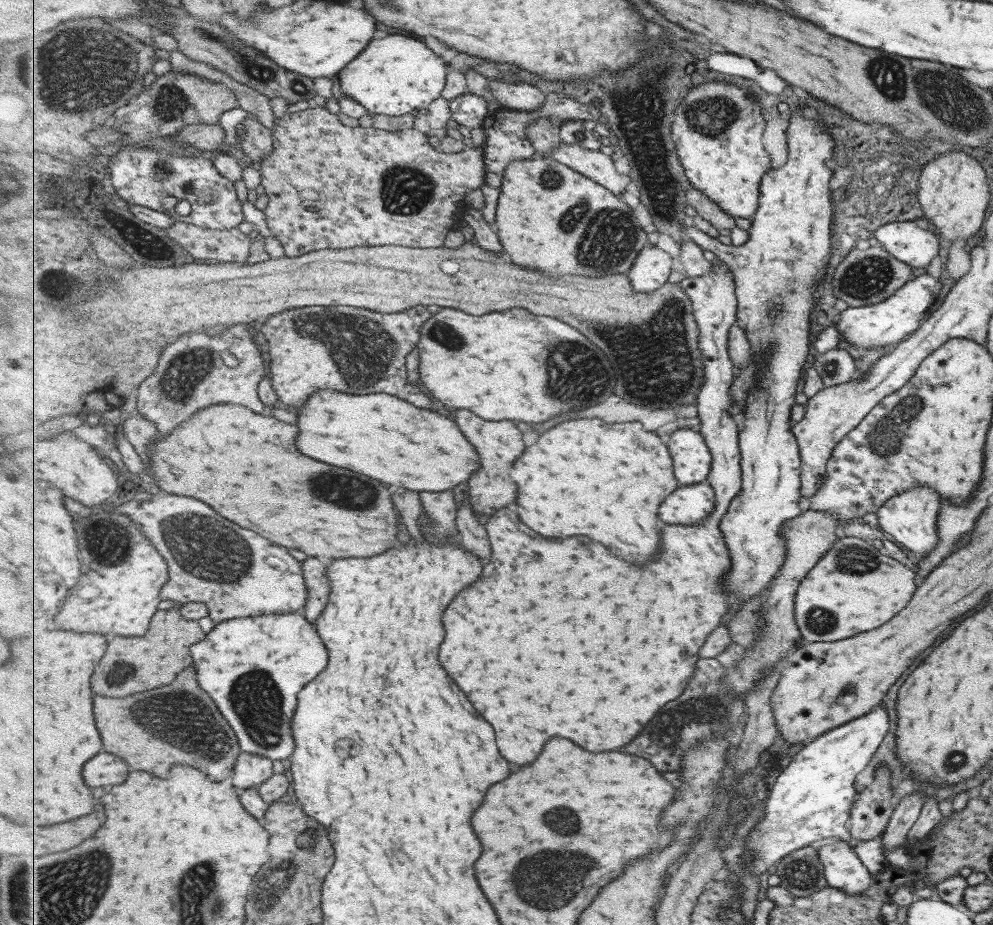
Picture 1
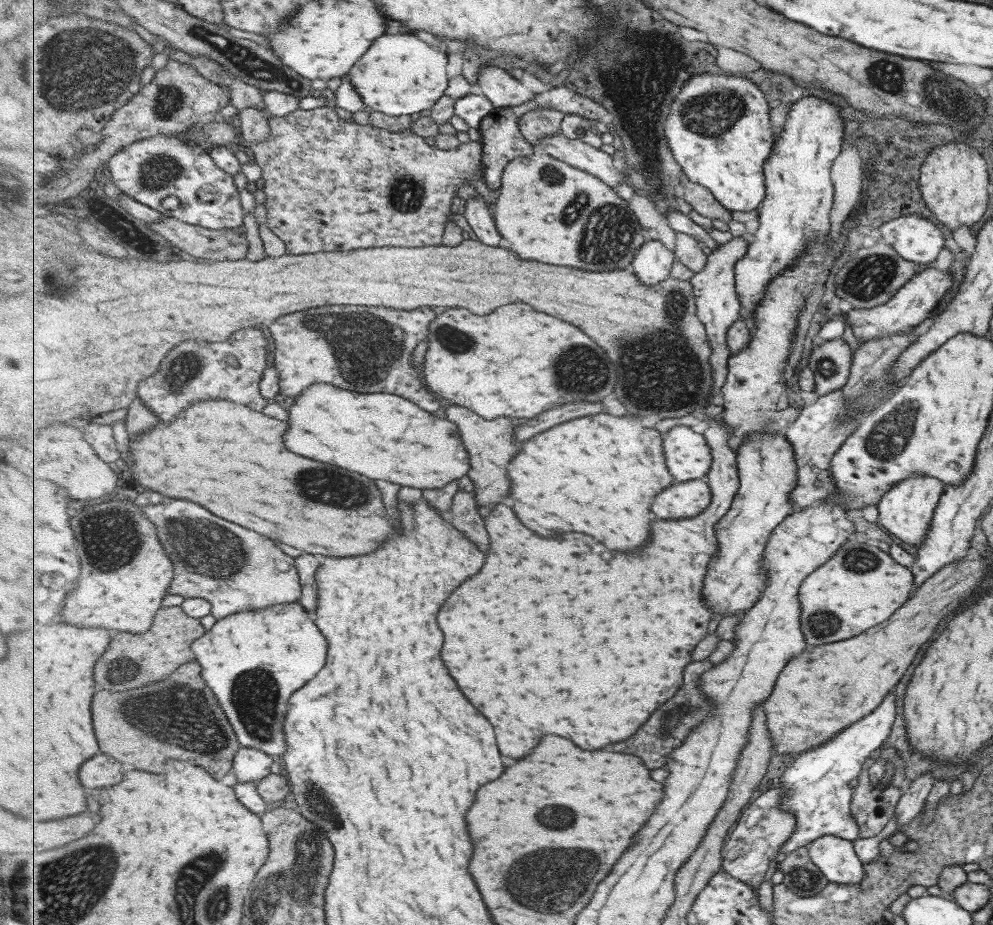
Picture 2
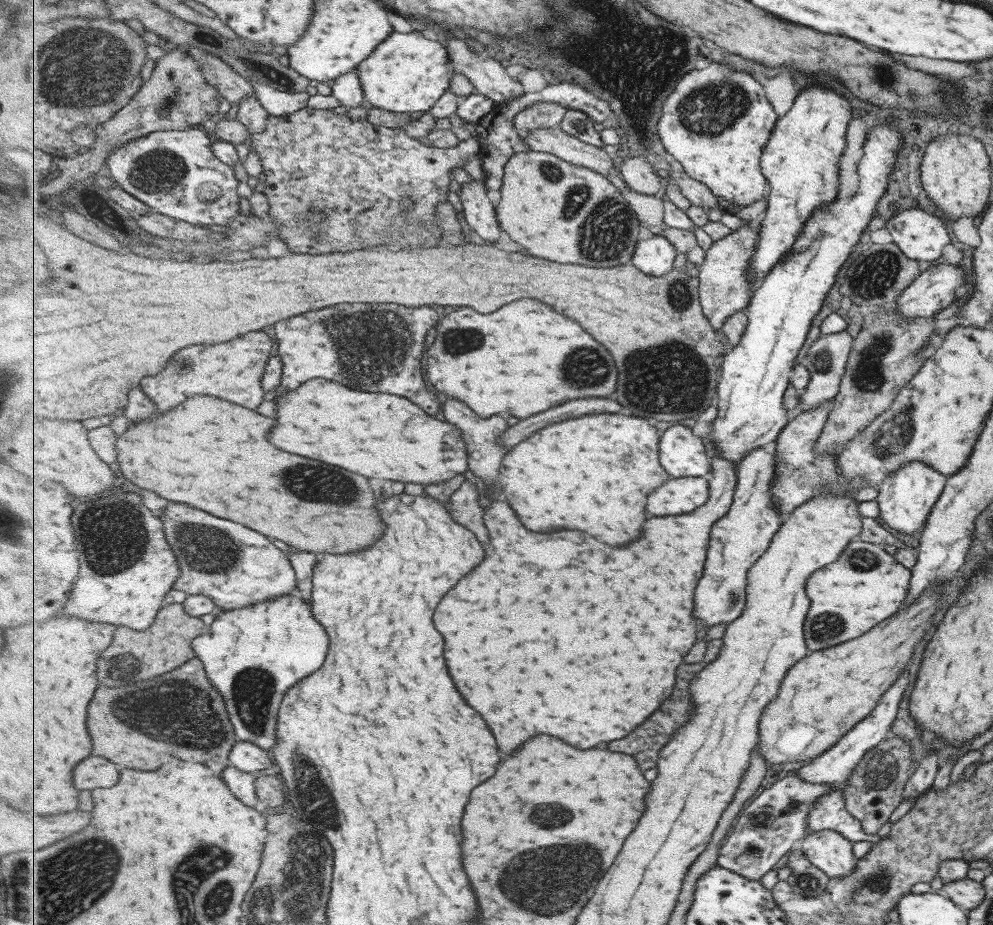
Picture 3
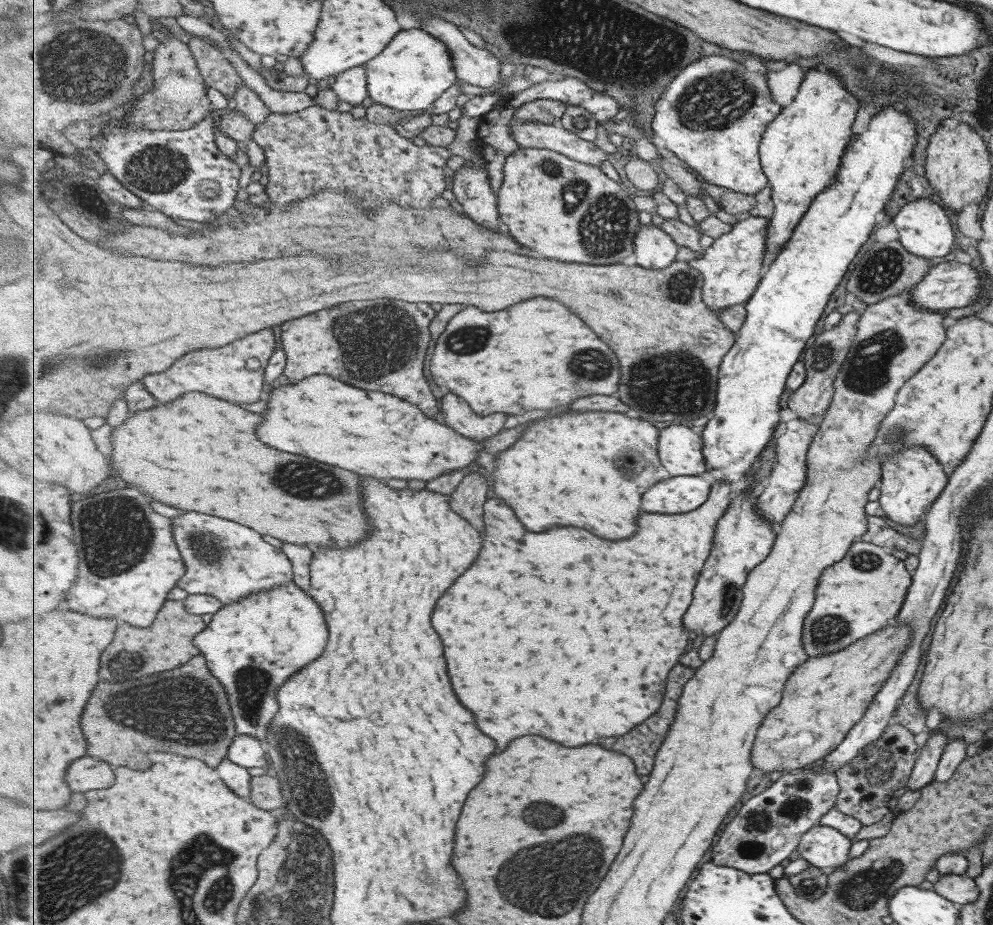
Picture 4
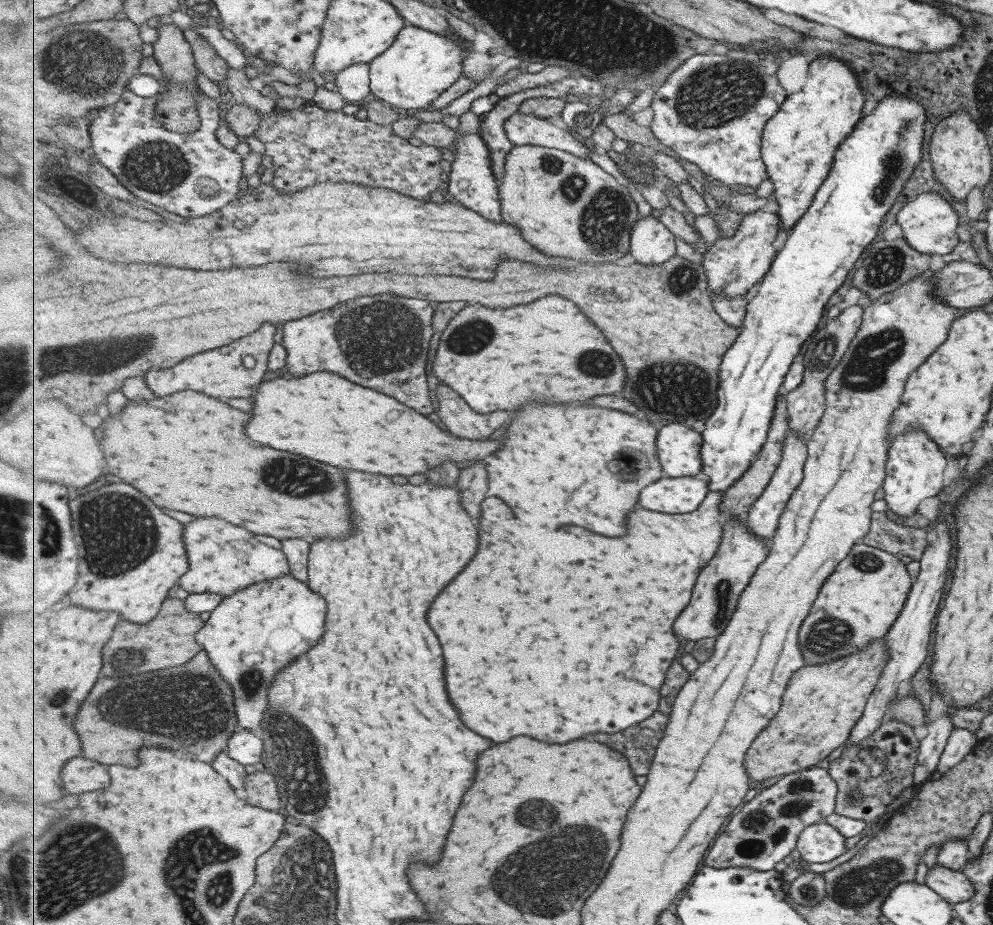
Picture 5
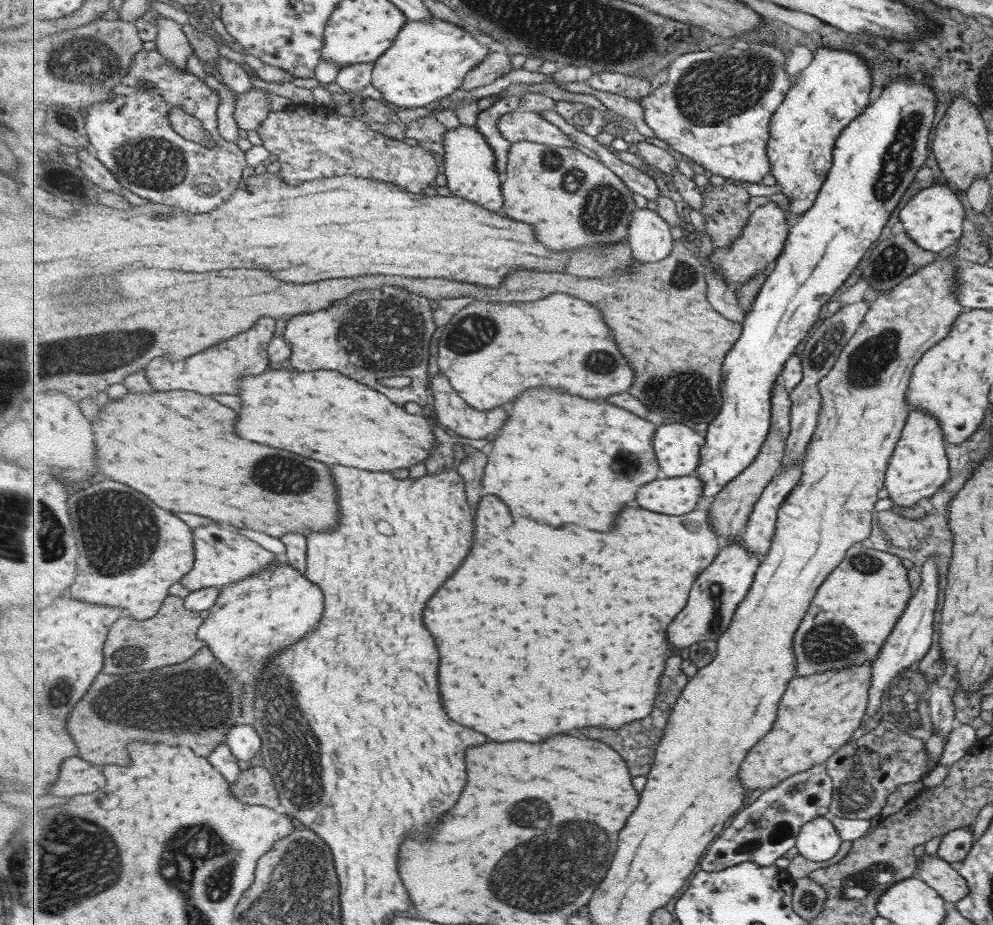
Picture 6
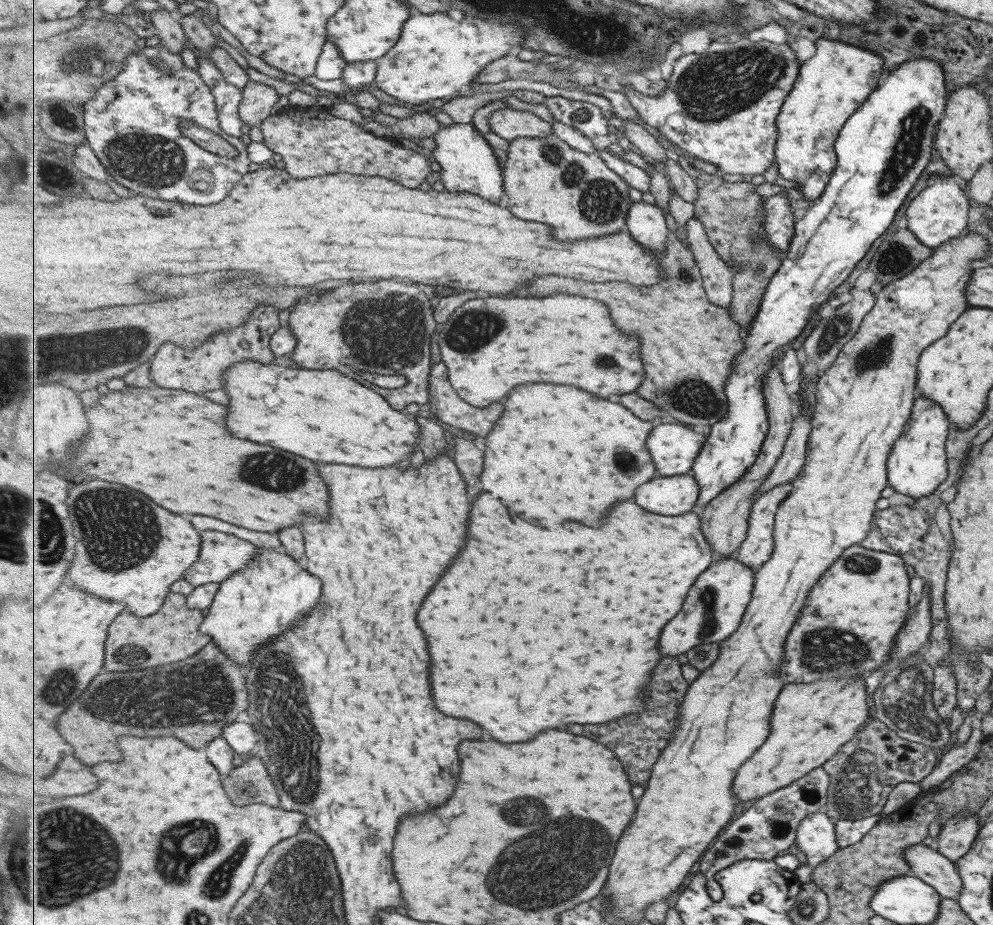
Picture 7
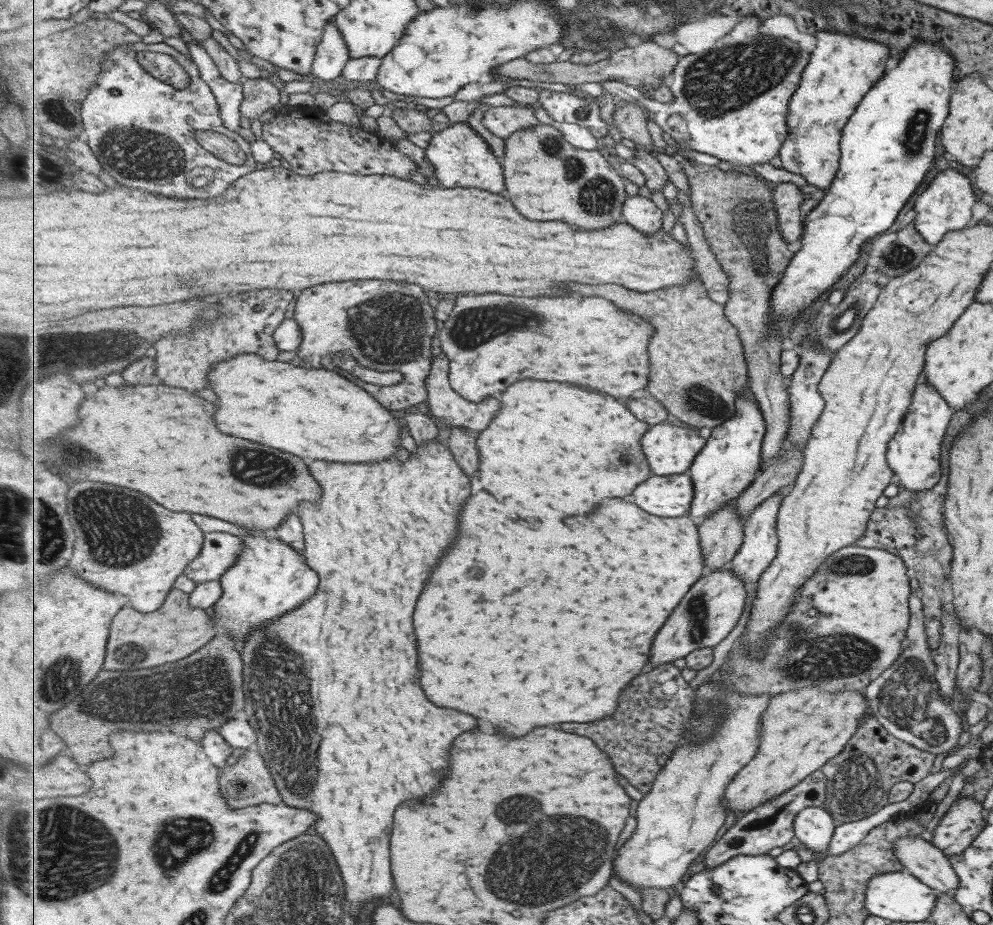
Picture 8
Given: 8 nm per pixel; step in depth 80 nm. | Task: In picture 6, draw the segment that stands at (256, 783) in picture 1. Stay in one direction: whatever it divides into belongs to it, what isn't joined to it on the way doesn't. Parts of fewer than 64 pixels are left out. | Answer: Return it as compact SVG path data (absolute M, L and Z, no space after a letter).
M238 724L231 727L226 743L239 760L250 762L254 758L255 763L255 758L260 759L262 738L254 725Z

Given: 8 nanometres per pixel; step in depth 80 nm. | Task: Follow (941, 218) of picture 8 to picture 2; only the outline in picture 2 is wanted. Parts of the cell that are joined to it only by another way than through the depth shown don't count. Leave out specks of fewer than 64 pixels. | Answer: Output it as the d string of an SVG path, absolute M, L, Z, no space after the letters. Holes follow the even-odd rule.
M916 213L899 216L879 226L879 234L905 260L929 264L943 247L941 229ZM931 266L913 275L897 292L888 298L887 302L873 308L851 309L845 313L847 325L851 327L854 338L861 341L875 340L881 336L891 336L897 332L905 332L909 328L915 328L923 320L933 314L937 304L943 300L943 296L949 292L953 280L946 271L939 271Z

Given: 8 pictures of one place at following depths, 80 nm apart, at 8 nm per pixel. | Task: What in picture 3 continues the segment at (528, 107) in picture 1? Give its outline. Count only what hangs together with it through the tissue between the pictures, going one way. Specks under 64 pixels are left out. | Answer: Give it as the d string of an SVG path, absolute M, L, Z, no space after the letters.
M445 32L447 47L453 52L452 60L456 62L455 73L464 74L477 88L478 92L492 98L496 104L510 103L523 96L523 84L511 78L496 58L487 57L485 53L471 51L467 42L457 38L451 32Z

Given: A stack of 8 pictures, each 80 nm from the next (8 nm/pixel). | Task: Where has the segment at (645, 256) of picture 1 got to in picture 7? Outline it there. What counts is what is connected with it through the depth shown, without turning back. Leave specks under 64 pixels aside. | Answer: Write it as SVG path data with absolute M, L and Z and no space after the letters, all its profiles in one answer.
M641 200L632 204L627 219L628 230L634 239L662 257L665 255L665 242L669 234L663 211L659 205Z

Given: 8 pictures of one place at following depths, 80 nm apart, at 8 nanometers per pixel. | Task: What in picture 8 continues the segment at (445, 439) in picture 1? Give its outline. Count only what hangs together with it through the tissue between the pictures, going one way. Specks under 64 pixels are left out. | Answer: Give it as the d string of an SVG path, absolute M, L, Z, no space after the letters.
M241 354L215 364L215 368L211 368L211 388L219 396L215 420L219 420L223 432L303 458L329 462L381 462L397 454L397 448L401 447L401 425L407 426L402 414L401 420L395 420L370 392L337 372L299 368L289 362L269 362L257 354Z

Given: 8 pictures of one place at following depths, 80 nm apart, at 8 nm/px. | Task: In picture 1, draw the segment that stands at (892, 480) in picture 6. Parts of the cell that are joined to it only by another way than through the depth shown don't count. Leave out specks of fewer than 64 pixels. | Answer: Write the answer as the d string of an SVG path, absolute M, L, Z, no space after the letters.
M931 487L908 488L895 496L891 496L883 504L880 504L876 513L878 528L887 532L890 538L899 542L901 546L909 549L916 556L924 557L936 543L936 526L935 519L940 507L940 496L937 492L932 491Z

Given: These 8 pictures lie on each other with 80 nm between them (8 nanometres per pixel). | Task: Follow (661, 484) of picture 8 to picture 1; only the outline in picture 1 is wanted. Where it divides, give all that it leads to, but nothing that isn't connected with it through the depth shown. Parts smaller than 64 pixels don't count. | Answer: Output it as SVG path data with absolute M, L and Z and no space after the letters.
M708 483L681 485L659 508L667 524L694 525L706 521L715 510L716 492Z

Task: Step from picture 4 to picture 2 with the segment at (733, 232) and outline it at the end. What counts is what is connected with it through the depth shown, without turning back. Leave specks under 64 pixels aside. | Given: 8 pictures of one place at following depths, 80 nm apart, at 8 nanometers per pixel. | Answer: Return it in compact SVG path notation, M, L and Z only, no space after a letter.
M738 236L733 237L731 241L727 241L725 244L719 245L708 256L708 264L705 265L705 268L690 278L697 299L699 320L703 321L712 348L711 362L715 384L712 388L708 408L717 404L715 400L717 400L717 396L722 394L722 388L727 382L727 376L730 375L729 360L732 353L728 346L728 332L731 327L734 327L735 321L740 319L743 311L742 300L736 284L736 266L739 260L746 257L750 243L744 236Z

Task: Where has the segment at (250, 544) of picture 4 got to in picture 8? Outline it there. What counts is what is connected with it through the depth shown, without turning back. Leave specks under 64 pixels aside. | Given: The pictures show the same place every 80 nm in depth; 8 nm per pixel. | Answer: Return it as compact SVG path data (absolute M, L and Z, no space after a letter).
M207 532L201 554L186 568L185 575L196 585L221 580L223 574L238 562L245 546L242 537L227 532Z

